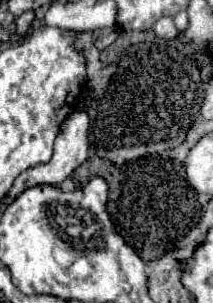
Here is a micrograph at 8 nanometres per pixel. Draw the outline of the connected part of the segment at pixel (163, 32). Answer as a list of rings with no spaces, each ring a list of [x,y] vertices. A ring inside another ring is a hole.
[[[161,17],[161,19],[155,23],[153,31],[155,31],[155,35],[161,37],[161,39],[175,39],[175,37],[177,37],[177,29],[175,29],[171,17]]]

